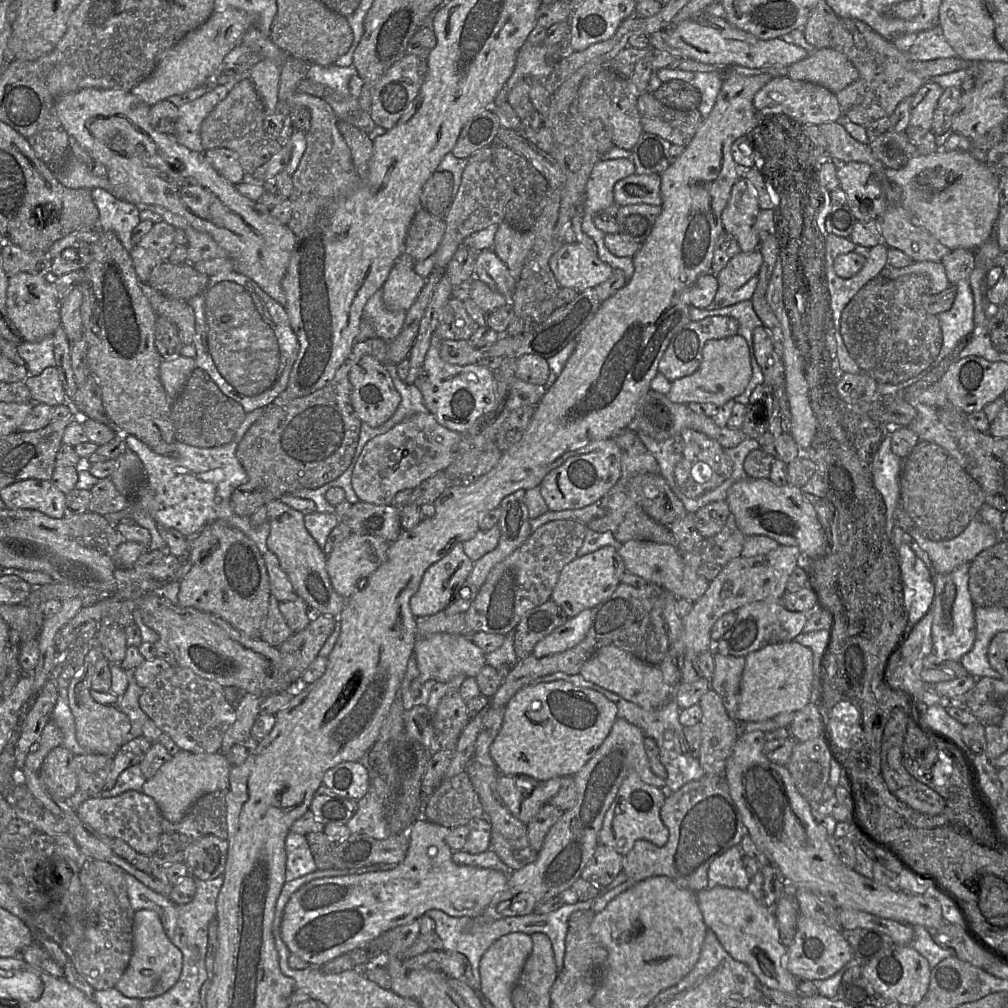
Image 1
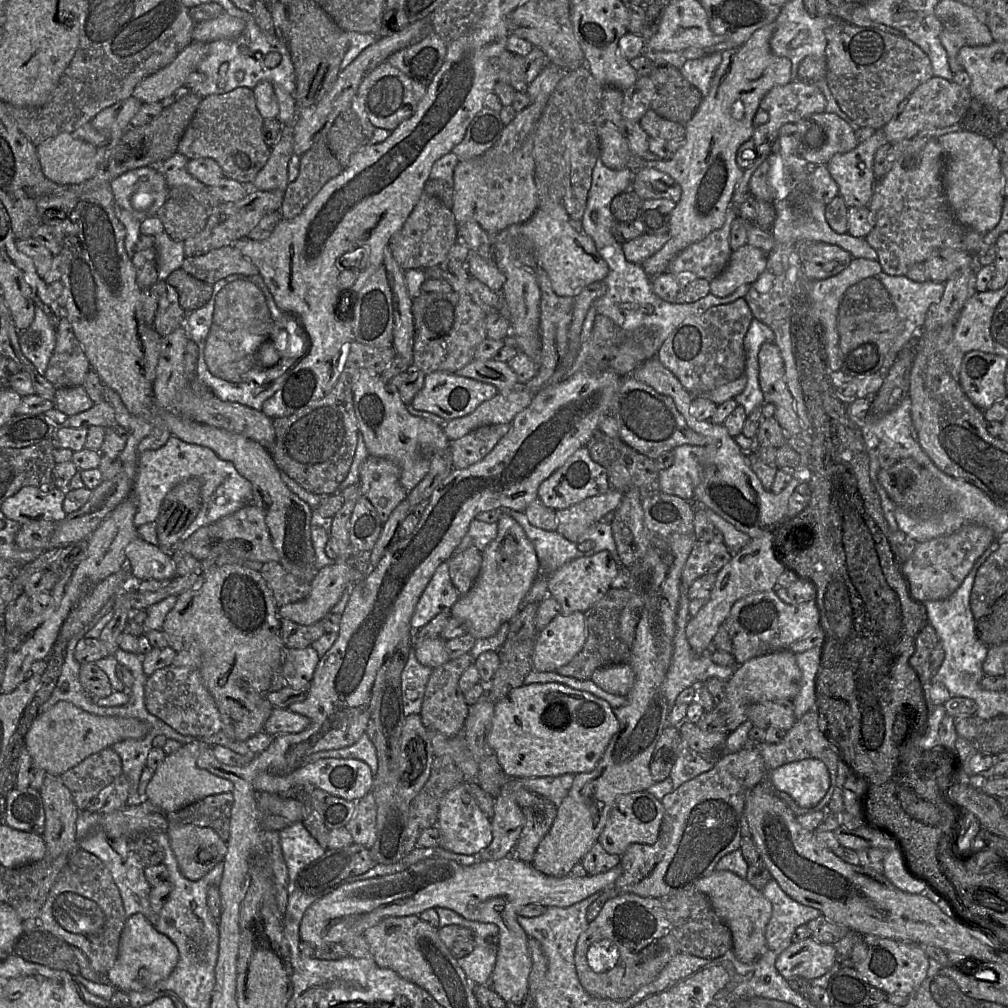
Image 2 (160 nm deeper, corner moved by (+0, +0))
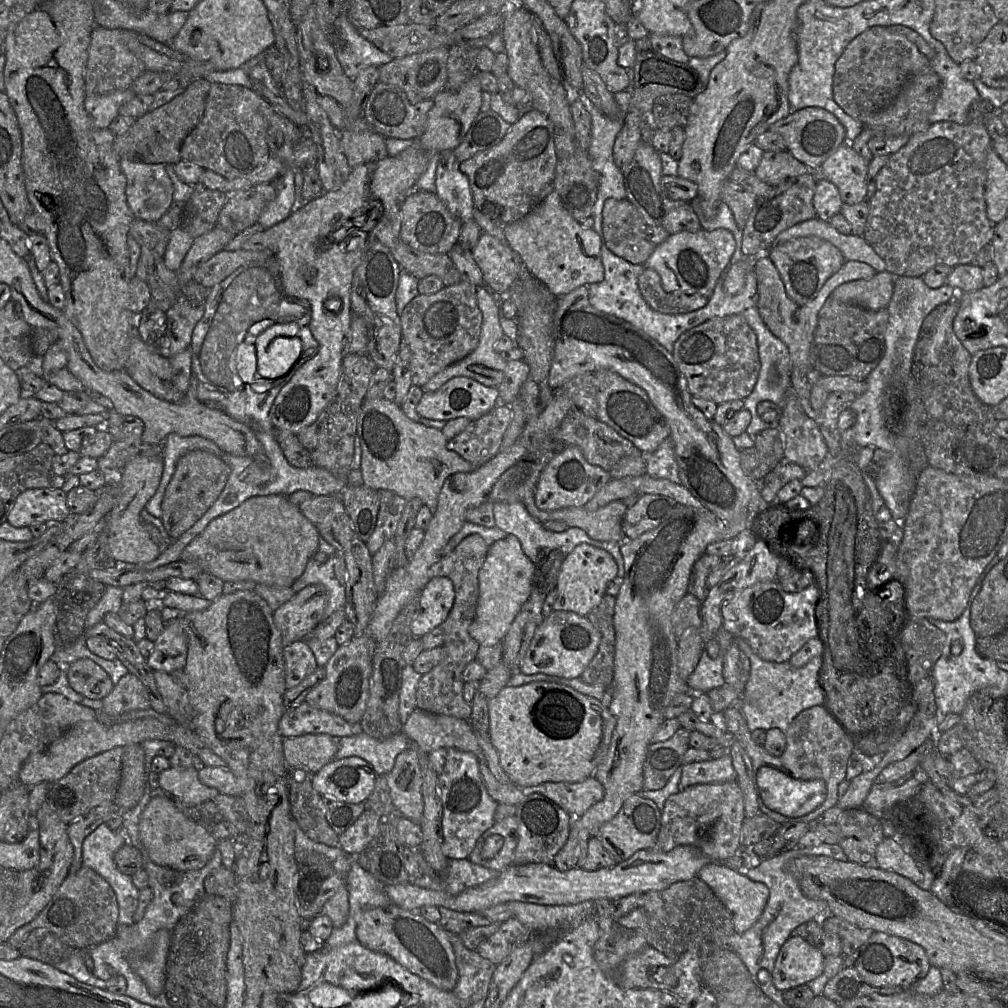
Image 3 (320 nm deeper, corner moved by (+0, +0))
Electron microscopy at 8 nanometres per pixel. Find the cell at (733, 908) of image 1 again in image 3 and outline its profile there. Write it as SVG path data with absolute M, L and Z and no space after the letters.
M723 862L708 863L698 872L697 877L709 886L731 913L736 933L743 933L752 927L767 904L769 890L765 884L748 879L742 872L730 868Z

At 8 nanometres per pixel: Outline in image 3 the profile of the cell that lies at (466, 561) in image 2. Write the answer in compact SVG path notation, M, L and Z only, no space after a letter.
M479 534L466 536L448 555L433 564L429 569L430 579L448 577L455 589L455 600L447 619L439 625L444 634L445 656L442 661L428 673L421 676L416 691L417 708L433 714L453 716L469 720L471 706L463 698L463 669L476 659L480 644L469 634L479 598L479 571L486 559L489 546Z

